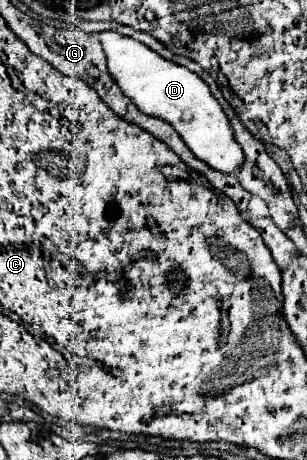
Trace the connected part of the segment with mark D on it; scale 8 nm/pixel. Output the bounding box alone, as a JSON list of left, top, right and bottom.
[99,32,245,174]

